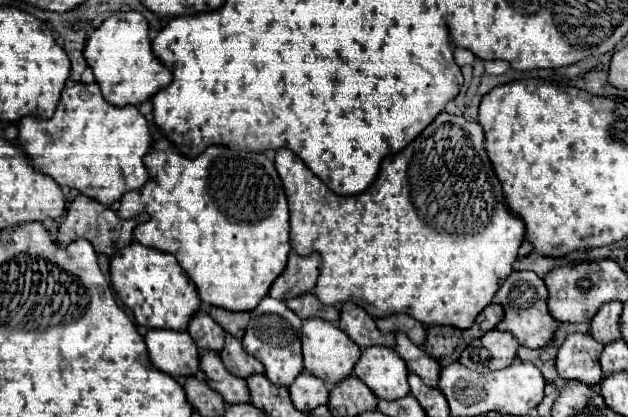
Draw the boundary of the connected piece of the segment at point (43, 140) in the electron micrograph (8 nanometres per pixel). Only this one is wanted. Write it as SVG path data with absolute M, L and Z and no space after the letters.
M70 83L62 89L60 105L52 119L34 119L24 117L18 123L18 141L22 151L32 161L34 169L52 177L60 187L78 189L82 195L92 197L94 201L100 201L102 205L112 205L122 199L124 193L144 187L148 181L148 169L142 163L142 157L150 151L152 139L148 131L148 121L142 117L142 113L132 107L114 107L104 101L100 95L100 89L96 83Z

